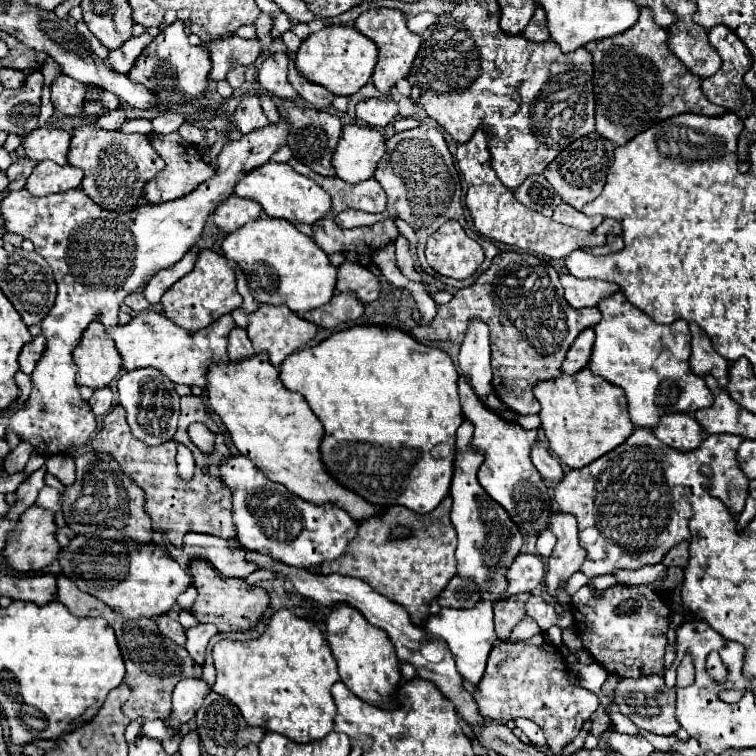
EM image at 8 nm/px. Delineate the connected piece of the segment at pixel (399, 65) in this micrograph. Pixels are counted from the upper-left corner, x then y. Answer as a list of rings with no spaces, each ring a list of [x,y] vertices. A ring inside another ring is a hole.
[[[369,9],[369,11],[363,11],[357,21],[355,21],[355,29],[359,29],[363,35],[367,35],[369,39],[373,39],[377,43],[377,49],[379,49],[379,61],[377,61],[377,67],[375,67],[375,73],[371,77],[373,85],[383,93],[383,95],[389,95],[391,93],[391,87],[409,75],[411,71],[411,65],[413,65],[413,59],[421,47],[421,37],[411,33],[407,29],[407,21],[405,21],[405,15],[403,11],[399,9]]]

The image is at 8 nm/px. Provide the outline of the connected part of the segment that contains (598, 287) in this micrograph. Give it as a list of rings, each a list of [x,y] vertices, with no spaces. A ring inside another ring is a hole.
[[[569,273],[561,275],[561,285],[565,289],[565,299],[571,307],[581,309],[581,307],[595,307],[601,299],[613,295],[619,285],[613,285],[609,281],[599,281],[599,279],[577,279]]]

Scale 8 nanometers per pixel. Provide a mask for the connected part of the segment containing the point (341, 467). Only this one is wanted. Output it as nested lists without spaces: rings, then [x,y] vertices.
[[[357,325],[311,349],[289,355],[279,367],[287,389],[301,393],[325,427],[321,459],[331,477],[371,505],[405,505],[415,513],[433,511],[449,493],[455,459],[455,434],[463,423],[457,395],[457,371],[451,357],[431,345],[415,341],[395,327]]]

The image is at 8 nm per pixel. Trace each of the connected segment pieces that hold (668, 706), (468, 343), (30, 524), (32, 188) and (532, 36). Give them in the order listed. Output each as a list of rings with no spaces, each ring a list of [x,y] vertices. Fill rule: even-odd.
[[[649,675],[641,679],[621,679],[615,697],[623,715],[627,715],[639,729],[657,733],[657,735],[671,735],[677,733],[681,725],[677,725],[675,717],[675,689],[667,689],[661,675]]]
[[[473,321],[459,351],[459,369],[469,377],[469,383],[481,401],[487,401],[493,391],[489,355],[489,329],[483,321]]]
[[[31,505],[21,515],[21,519],[15,525],[15,529],[11,531],[11,535],[7,539],[7,547],[5,547],[5,557],[13,569],[17,569],[17,571],[39,571],[57,559],[61,545],[57,543],[57,525],[55,525],[53,517],[55,517],[53,511],[43,509],[39,505]]]
[[[41,161],[31,177],[27,179],[27,191],[35,197],[43,195],[53,195],[53,193],[63,193],[69,189],[77,189],[81,185],[83,173],[77,167],[71,165],[57,165],[53,161]]]
[[[537,5],[533,19],[527,23],[523,37],[529,41],[545,41],[549,39],[549,31],[547,31],[547,19],[545,19],[545,11],[541,9],[541,5]]]

